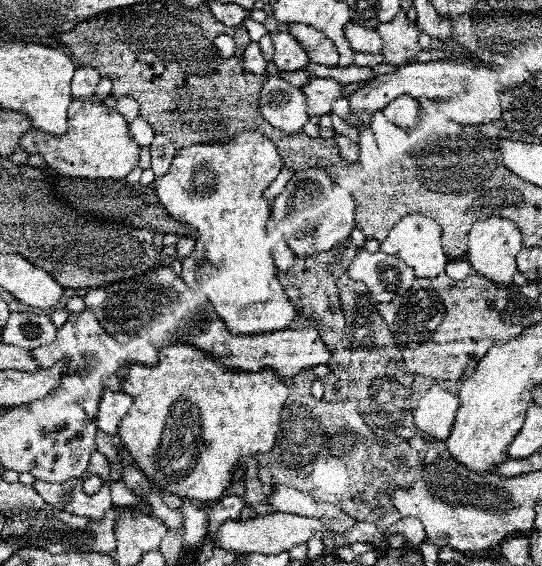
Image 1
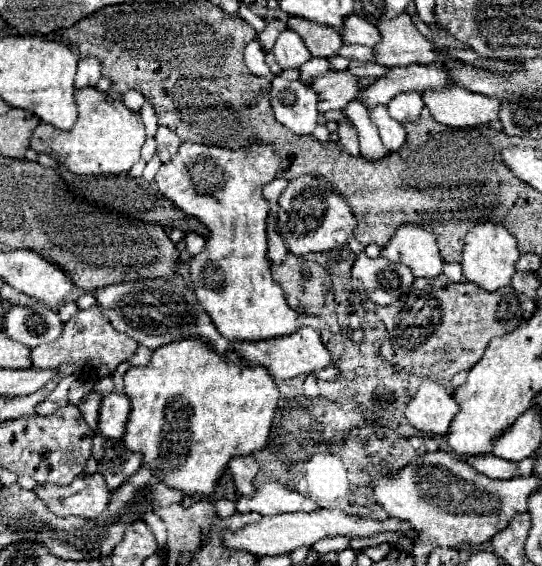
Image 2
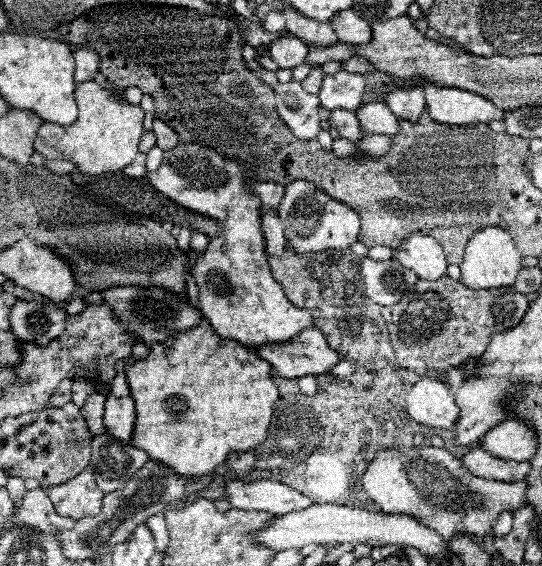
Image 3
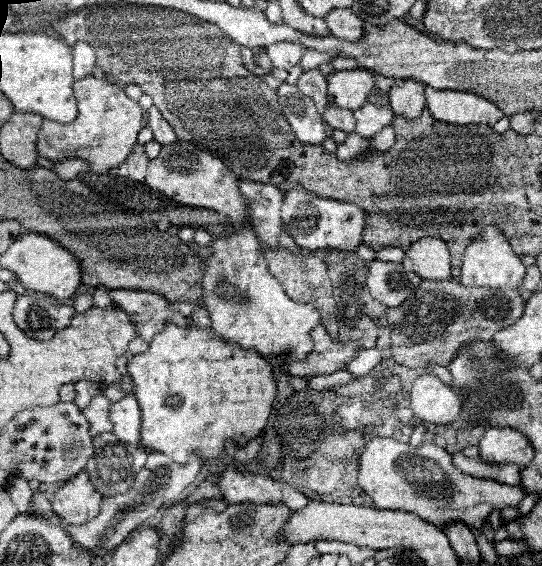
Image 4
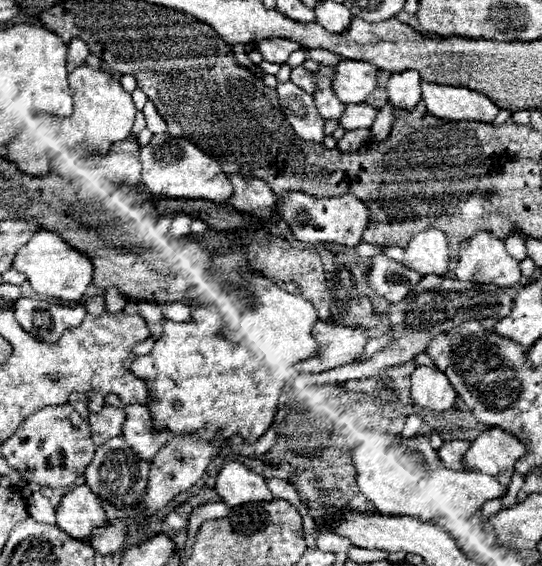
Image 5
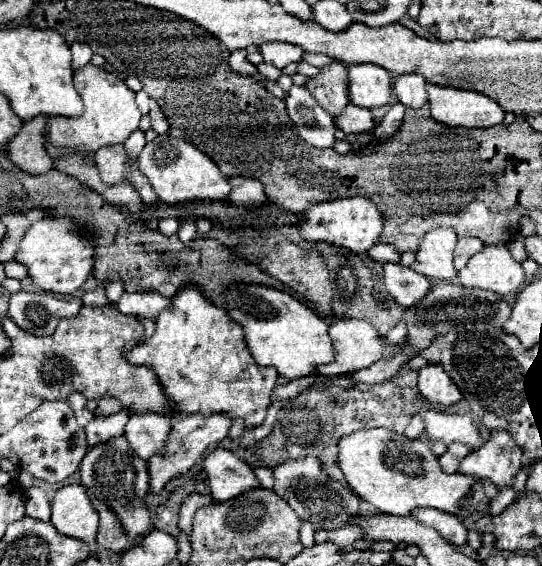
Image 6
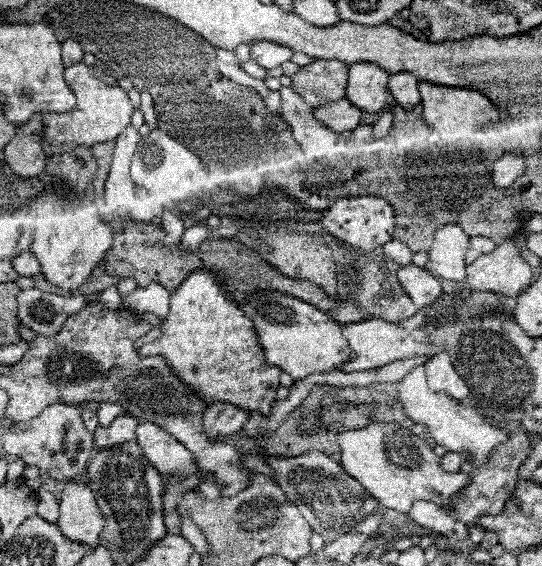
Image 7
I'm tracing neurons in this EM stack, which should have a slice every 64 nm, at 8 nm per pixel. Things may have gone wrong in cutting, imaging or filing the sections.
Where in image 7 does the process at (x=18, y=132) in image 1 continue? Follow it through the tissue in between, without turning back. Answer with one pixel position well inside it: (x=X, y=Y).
(x=24, y=154)

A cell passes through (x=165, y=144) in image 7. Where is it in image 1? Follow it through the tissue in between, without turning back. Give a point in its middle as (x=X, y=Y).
(x=219, y=191)

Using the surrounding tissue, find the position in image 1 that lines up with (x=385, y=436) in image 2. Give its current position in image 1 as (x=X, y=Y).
(x=389, y=433)

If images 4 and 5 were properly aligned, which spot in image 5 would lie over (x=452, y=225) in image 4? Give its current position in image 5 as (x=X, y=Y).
(x=447, y=220)

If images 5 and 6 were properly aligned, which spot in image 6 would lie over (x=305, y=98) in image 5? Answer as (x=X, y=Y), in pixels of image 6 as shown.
(x=310, y=103)

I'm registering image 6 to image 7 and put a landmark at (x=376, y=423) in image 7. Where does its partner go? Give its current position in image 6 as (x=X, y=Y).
(x=369, y=424)

